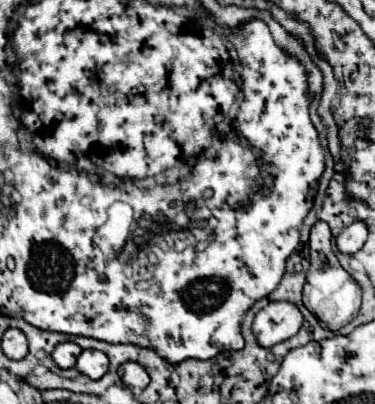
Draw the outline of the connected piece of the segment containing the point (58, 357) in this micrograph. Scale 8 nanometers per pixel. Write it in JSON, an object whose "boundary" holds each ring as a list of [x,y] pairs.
{"boundary":[[[61,342],[51,352],[51,358],[59,368],[73,368],[79,354],[81,354],[81,348],[75,342]]]}

